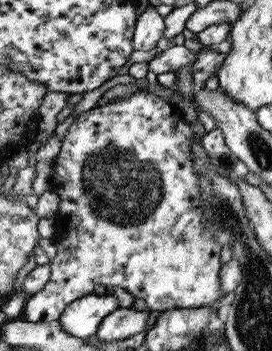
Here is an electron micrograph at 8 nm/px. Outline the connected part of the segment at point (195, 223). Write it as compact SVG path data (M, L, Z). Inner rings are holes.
M137 91L129 96L113 99L106 105L96 106L78 115L68 127L61 148L54 161L54 174L52 179L52 191L60 196L59 210L56 213L56 232L60 234L55 238L57 251L51 256L51 274L48 283L42 291L28 296L23 305L21 318L36 322L53 322L59 320L68 306L86 294L94 294L96 285L104 285L110 291L115 287L126 289L130 295L140 297L146 301L147 309L152 312L163 312L176 308L200 308L209 307L220 301L223 297L221 283L221 250L220 243L214 239L213 233L203 226L204 208L200 196L200 180L198 175L198 163L194 163L195 133L190 127L192 119L186 117L186 110L180 109L174 103L167 102L154 94L154 91Z

